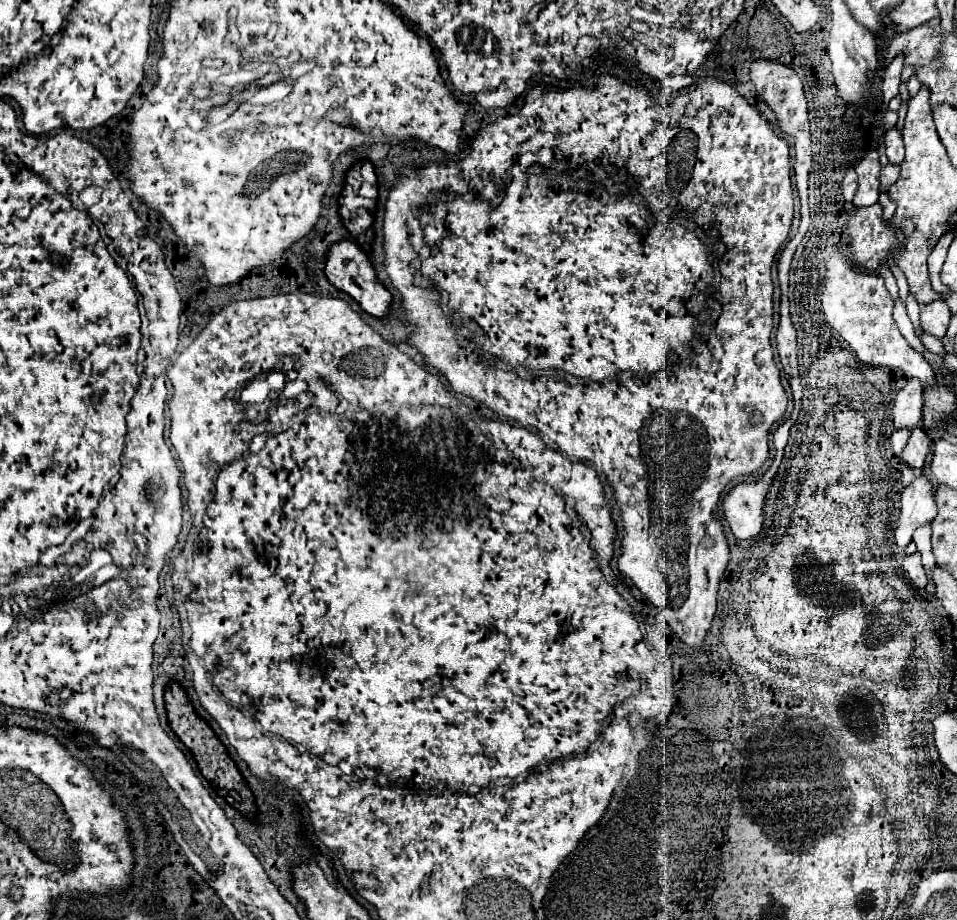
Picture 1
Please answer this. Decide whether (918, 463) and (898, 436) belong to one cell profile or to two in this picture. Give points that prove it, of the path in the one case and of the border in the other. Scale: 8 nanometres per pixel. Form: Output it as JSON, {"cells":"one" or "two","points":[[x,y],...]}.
{"cells":"two","points":[[898,456],[899,453],[901,453],[901,451],[903,451],[903,449],[905,448],[905,445],[908,443],[912,430]]}

